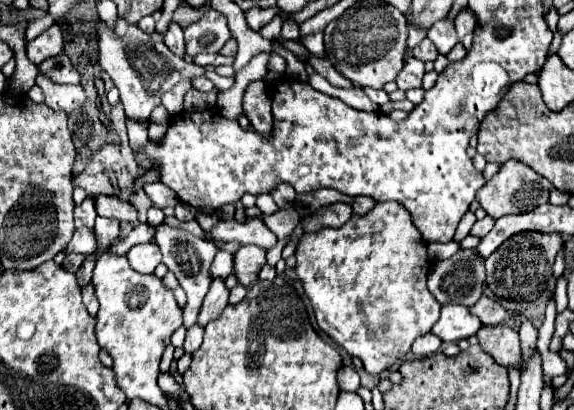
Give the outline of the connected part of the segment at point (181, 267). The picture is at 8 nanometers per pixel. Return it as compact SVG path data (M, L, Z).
M162 222L158 228L156 228L156 234L154 234L154 242L160 246L162 250L162 262L166 264L166 268L170 272L174 272L174 276L178 278L180 286L184 288L186 296L188 296L188 304L184 308L184 326L190 328L196 324L196 316L198 316L198 310L200 310L200 304L204 300L204 294L208 292L208 286L212 280L208 280L208 270L210 270L210 264L218 252L218 248L208 242L208 240L202 240L198 236L194 236L192 232L184 230L184 228L174 228L170 226L168 222Z

